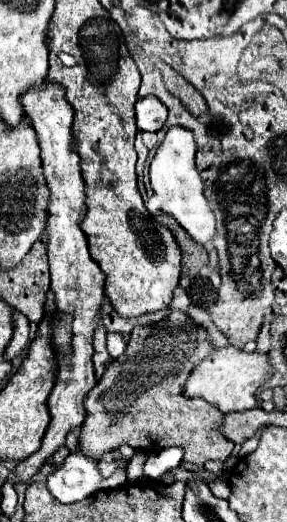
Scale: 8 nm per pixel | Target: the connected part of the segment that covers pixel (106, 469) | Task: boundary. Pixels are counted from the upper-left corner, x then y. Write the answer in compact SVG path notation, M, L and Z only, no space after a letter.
M98 461L98 465L100 465L102 477L110 477L116 471L124 471L126 473L126 463L124 461Z

